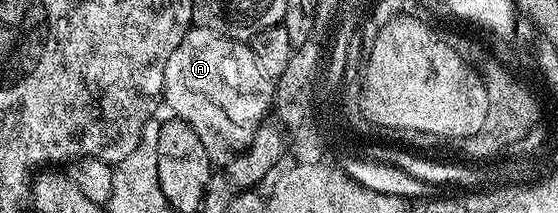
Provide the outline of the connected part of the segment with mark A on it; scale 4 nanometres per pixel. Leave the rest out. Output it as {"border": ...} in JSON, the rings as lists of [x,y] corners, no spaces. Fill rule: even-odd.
{"border":[[[197,27],[188,30],[184,39],[180,39],[180,47],[176,47],[176,51],[172,51],[168,58],[168,67],[164,67],[162,92],[165,108],[167,105],[174,112],[171,114],[175,118],[188,123],[192,131],[200,135],[200,143],[204,143],[204,151],[208,151],[208,159],[212,163],[245,153],[254,142],[254,134],[267,120],[265,117],[270,104],[275,104],[276,101],[275,82],[269,81],[257,69],[249,44],[233,41],[230,37],[222,37],[218,33]]]}

